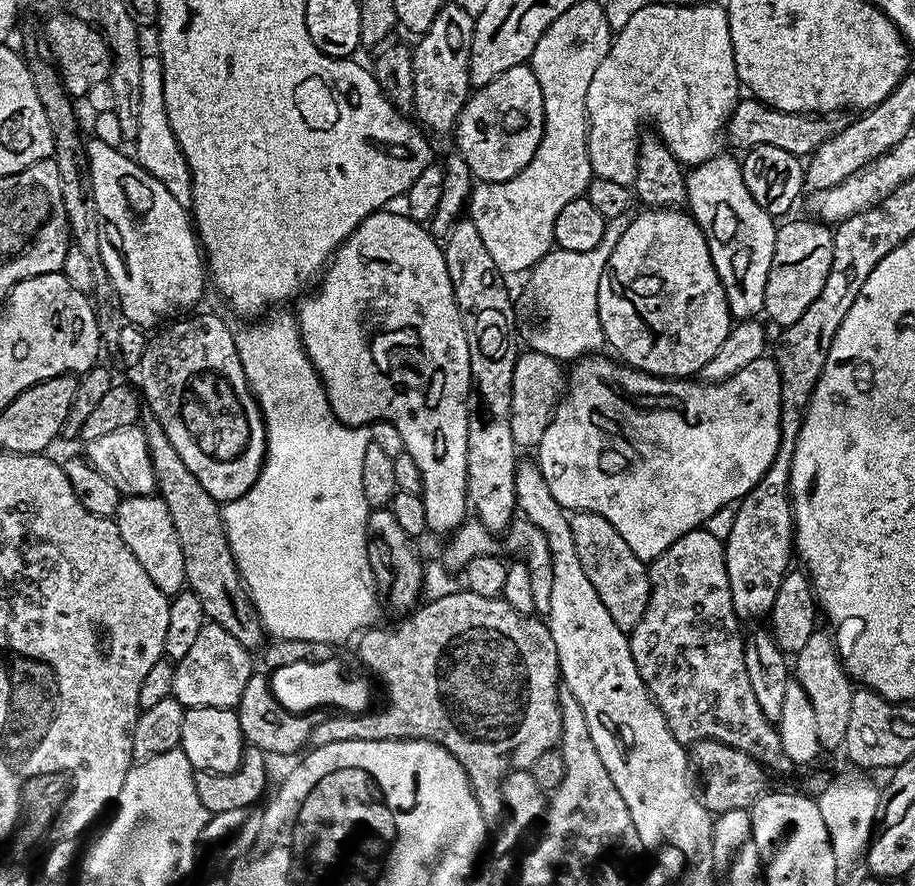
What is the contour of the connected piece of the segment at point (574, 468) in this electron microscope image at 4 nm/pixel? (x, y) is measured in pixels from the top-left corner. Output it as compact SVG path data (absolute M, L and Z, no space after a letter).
M589 354L581 356L571 365L566 376L566 387L556 405L552 409L552 421L546 426L546 434L542 434L538 445L538 463L542 470L542 478L546 478L546 486L550 486L550 494L554 494L556 501L565 510L583 511L585 506L590 506L590 511L606 518L618 534L626 541L626 546L634 550L634 554L640 560L651 562L657 560L678 538L686 534L703 529L704 524L719 508L735 505L753 488L770 470L770 462L774 462L774 454L778 454L778 442L780 441L780 375L775 359L767 355L750 362L750 366L738 370L730 378L720 380L717 384L701 382L696 378L669 378L667 376L655 376L649 372L639 372L636 368L630 368L627 364L611 355Z

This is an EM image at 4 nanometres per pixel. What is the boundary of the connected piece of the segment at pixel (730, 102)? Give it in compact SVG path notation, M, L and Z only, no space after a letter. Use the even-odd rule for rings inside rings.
M650 2L622 26L622 30L615 33L614 39L606 58L602 58L598 70L594 70L594 79L590 82L590 90L586 90L586 114L588 115L588 153L590 154L590 166L593 176L610 178L613 182L622 182L631 186L636 177L636 167L638 166L638 146L642 135L640 123L643 120L656 120L655 131L664 139L664 145L668 147L680 159L685 166L695 166L706 162L710 158L721 155L720 135L723 137L726 132L726 125L732 118L732 111L737 100L741 99L742 85L736 73L736 63L734 62L734 46L730 42L730 22L728 21L728 9L723 3L704 4L697 2L694 6L674 6L671 2L656 4Z

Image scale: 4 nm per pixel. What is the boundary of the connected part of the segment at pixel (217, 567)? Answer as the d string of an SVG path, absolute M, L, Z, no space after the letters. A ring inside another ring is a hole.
M147 406L141 407L138 423L146 434L154 466L156 492L166 502L166 510L170 510L170 522L174 522L178 546L182 546L185 585L195 594L198 602L202 602L202 610L211 623L222 626L230 638L238 638L244 648L263 649L266 644L264 623L256 613L252 599L248 597L240 571L236 569L226 538L221 505L210 494L206 494L206 486L202 486L202 482L190 474L186 462L182 462L178 450L174 450L174 445L170 443L166 430L162 430L162 422L158 422L155 413Z

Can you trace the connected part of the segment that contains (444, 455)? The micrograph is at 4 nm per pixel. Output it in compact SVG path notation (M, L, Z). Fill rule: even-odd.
M381 210L370 214L354 230L354 234L350 234L350 238L346 238L346 242L333 252L331 260L319 277L320 289L313 296L305 295L299 301L300 309L294 313L294 319L300 331L302 346L314 370L319 374L320 381L324 383L324 392L334 414L344 424L353 426L371 426L375 420L388 420L394 426L398 426L404 451L410 454L410 458L414 458L414 466L418 466L420 471L420 496L424 500L428 532L451 534L464 523L470 508L466 486L466 422L468 394L472 391L470 346L466 346L466 330L462 326L458 306L454 302L454 286L450 286L450 274L446 270L446 258L441 241L434 238L433 233L421 221L410 219L403 211L392 211Z

